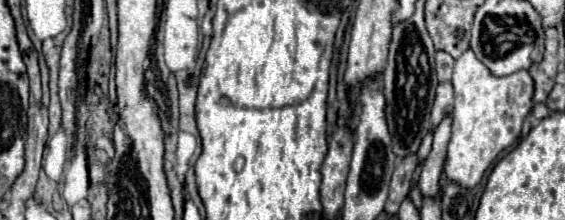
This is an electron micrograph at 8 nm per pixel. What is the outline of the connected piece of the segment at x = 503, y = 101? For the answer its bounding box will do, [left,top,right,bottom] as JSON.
[444,49,534,189]

